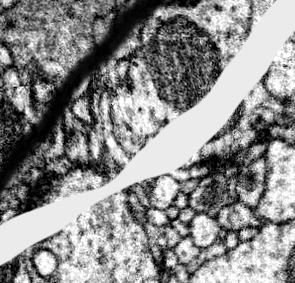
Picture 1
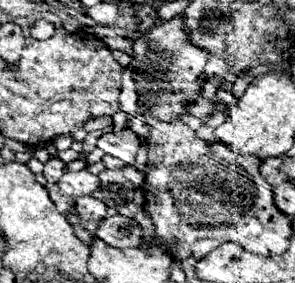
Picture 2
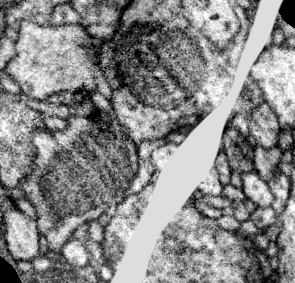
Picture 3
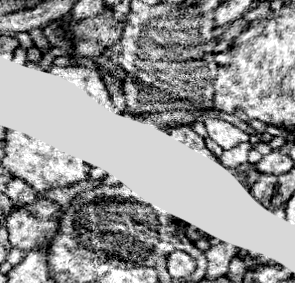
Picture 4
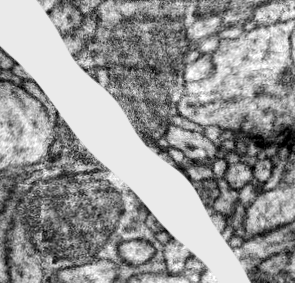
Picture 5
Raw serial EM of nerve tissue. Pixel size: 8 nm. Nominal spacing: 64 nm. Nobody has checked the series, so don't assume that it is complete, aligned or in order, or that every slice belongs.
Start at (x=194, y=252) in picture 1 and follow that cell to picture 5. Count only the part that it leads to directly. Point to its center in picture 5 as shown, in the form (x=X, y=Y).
(x=263, y=170)

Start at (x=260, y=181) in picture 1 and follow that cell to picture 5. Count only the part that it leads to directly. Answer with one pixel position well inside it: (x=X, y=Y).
(x=178, y=253)

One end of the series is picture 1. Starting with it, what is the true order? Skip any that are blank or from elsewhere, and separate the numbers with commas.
1, 2, 3, 4, 5

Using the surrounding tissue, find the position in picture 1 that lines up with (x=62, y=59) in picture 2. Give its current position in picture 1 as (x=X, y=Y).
(x=74, y=243)

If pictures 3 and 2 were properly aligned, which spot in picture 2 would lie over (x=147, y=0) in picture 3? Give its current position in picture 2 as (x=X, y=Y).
(x=268, y=219)

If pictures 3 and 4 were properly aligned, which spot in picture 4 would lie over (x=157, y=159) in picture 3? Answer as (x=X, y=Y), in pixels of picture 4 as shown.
(x=216, y=128)

